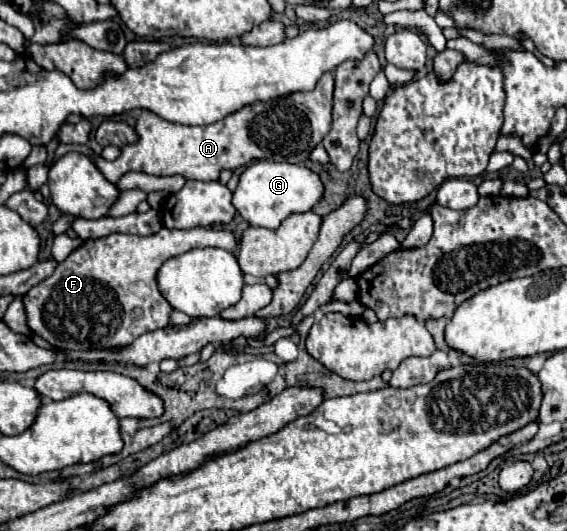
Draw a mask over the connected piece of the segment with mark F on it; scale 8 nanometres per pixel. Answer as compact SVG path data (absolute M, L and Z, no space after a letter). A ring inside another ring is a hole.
M196 226L190 230L160 228L156 234L150 234L150 236L134 236L134 234L114 232L114 234L104 236L104 238L84 240L62 264L58 264L58 268L52 272L52 276L42 280L42 284L34 286L24 296L28 326L32 332L36 332L38 336L42 336L44 340L48 340L52 346L56 346L60 350L124 348L124 346L132 344L140 334L170 326L170 312L174 308L170 308L168 300L158 292L156 276L158 276L160 266L168 258L180 256L180 254L194 250L194 248L206 248L206 246L224 248L224 250L236 254L238 252L238 238L234 236L234 232L228 232L222 228ZM136 282L144 282L144 286L146 286L144 294L134 292L132 286Z

